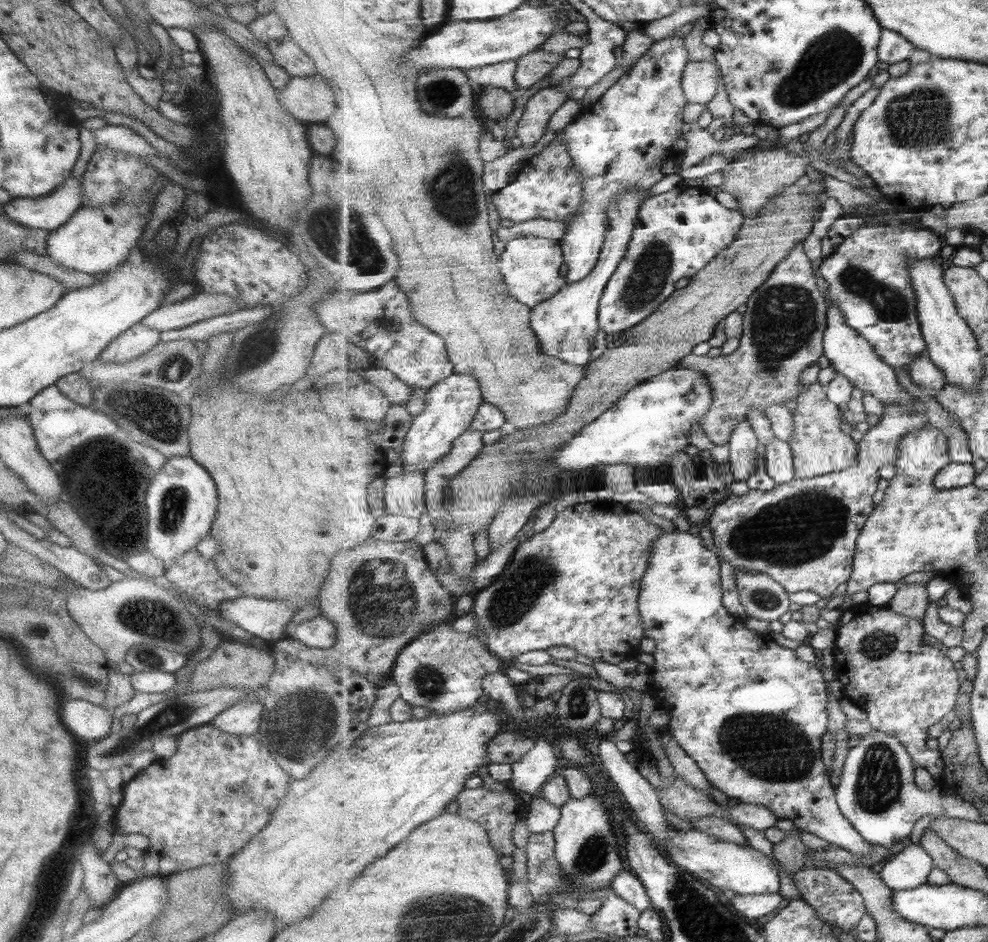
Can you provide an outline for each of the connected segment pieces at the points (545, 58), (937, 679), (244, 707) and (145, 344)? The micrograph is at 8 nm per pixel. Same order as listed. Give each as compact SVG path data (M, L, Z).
M542 48L519 58L516 72L516 88L518 91L513 94L514 98L519 98L525 90L529 90L533 84L541 81L564 58L564 53L562 55L546 53Z
M867 602L853 605L843 612L837 622L838 637L833 649L837 680L843 685L843 693L857 707L864 710L867 721L875 730L890 734L901 740L913 761L929 771L936 781L944 775L945 764L941 753L927 748L929 728L940 723L949 712L957 712L960 692L956 663L945 655L944 649L925 645L926 626L921 619L903 616L889 606L872 605Z
M239 700L231 708L215 714L211 725L219 730L234 735L253 735L259 729L263 713L260 700Z
M138 322L132 324L125 332L109 342L99 353L100 362L119 364L141 356L160 342L159 334L154 328L147 328Z

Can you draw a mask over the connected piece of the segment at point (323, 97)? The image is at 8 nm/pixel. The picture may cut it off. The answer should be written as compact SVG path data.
M317 73L311 76L292 76L283 90L276 91L280 105L299 122L323 124L334 111L334 92L330 84Z

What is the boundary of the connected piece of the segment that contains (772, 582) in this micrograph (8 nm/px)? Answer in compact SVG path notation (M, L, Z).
M737 568L735 578L739 600L749 617L773 622L789 612L789 592L770 574Z

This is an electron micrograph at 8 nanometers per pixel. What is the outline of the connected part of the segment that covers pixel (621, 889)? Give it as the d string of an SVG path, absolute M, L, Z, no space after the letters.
M623 869L611 882L616 894L641 912L652 906L651 897L643 881L631 870Z

